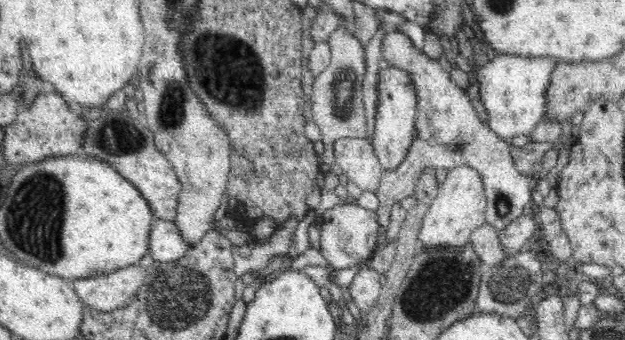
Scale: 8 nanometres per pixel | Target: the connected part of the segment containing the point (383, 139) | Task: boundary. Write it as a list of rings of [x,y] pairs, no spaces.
[[[383,63],[377,73],[377,105],[374,120],[373,147],[385,170],[397,169],[405,159],[408,147],[414,138],[417,117],[417,96],[410,81],[410,73],[404,69]]]

